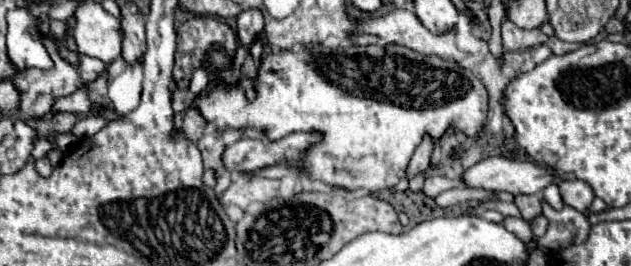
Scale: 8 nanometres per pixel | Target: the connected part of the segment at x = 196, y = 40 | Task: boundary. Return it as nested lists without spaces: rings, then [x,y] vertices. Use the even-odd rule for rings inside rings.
[[[195,16],[183,22],[177,28],[177,52],[175,52],[175,68],[173,80],[177,88],[187,88],[193,72],[201,64],[205,50],[213,42],[225,42],[229,52],[237,50],[239,40],[229,24],[211,18],[211,16]]]

